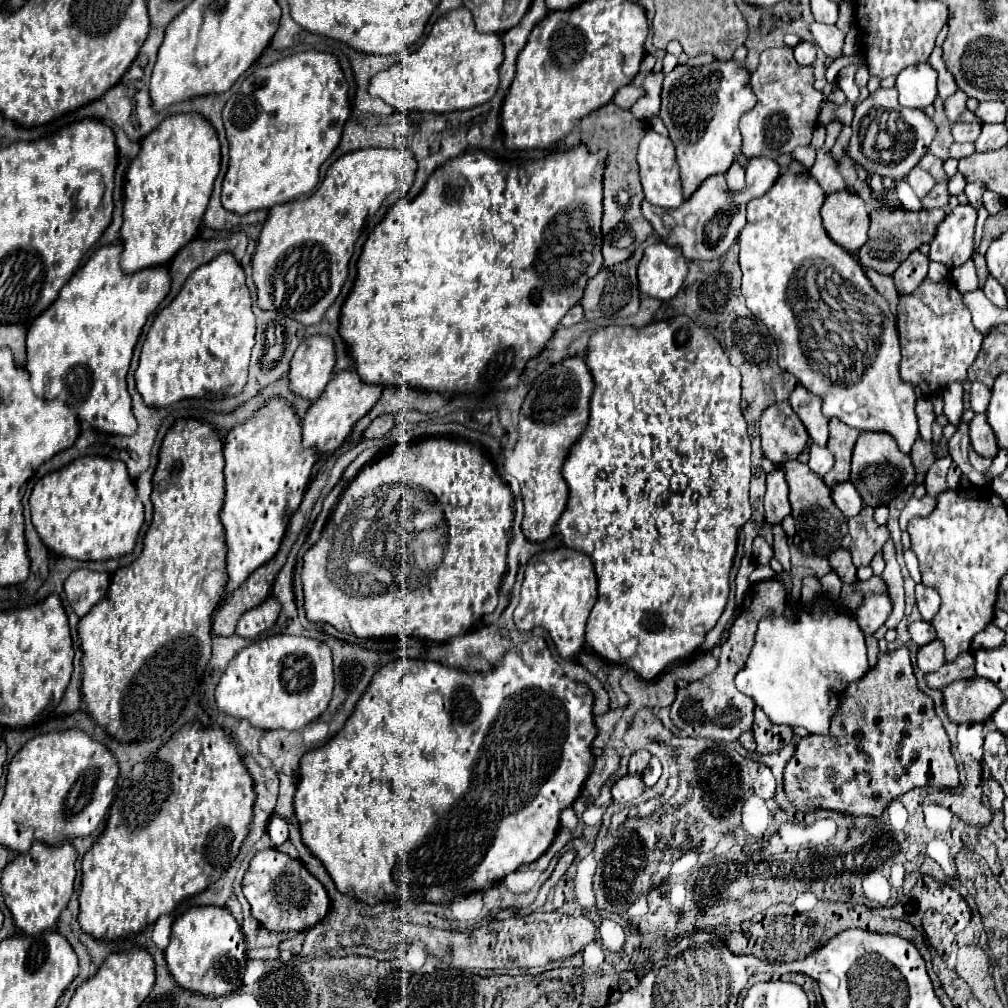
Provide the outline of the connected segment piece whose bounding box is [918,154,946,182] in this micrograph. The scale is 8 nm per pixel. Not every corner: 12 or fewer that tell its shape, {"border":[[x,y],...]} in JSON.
{"border":[[926,154],[918,166],[928,170],[936,182],[946,178],[942,160]]}

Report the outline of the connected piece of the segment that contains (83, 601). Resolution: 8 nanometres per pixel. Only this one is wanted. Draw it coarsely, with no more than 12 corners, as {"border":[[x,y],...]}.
{"border":[[74,570],[64,592],[82,618],[104,598],[110,576]]}

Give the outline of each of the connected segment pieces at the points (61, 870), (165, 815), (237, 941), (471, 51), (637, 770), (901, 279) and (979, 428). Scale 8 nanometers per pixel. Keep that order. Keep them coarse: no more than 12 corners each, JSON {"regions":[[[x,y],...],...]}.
{"regions":[[[32,844],[2,894],[26,934],[50,930],[76,878],[72,844]],[[222,728],[136,764],[82,858],[80,928],[142,932],[216,882],[254,788]],[[226,908],[172,924],[170,976],[202,996],[242,986],[246,946]],[[468,8],[372,78],[370,94],[407,114],[488,102],[504,44]],[[636,750],[630,756],[628,772],[642,774],[652,754],[648,750]],[[914,250],[894,272],[898,292],[914,292],[928,274],[928,256]],[[986,414],[968,422],[972,448],[984,458],[998,454]]]}

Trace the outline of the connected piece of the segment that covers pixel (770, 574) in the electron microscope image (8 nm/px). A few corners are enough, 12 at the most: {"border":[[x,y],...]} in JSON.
{"border":[[758,564],[750,574],[750,582],[774,578],[774,570],[770,566]]}

